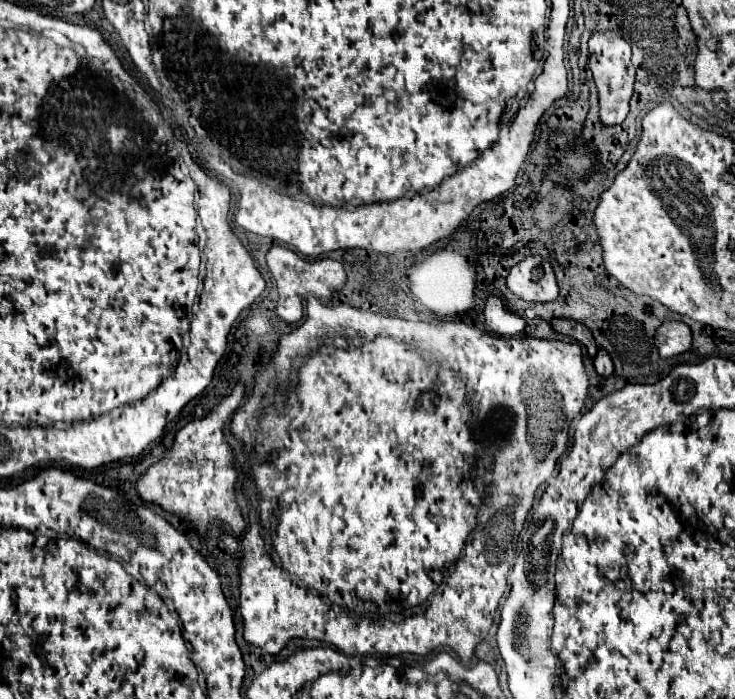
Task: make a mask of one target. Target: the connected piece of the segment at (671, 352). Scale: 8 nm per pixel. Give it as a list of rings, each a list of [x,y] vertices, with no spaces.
[[[669,321],[657,329],[655,345],[661,359],[681,355],[691,349],[691,329],[685,323]]]

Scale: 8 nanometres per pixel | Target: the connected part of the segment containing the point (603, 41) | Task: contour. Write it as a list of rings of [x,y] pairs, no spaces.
[[[595,31],[589,39],[589,69],[593,73],[599,91],[599,117],[601,123],[621,125],[629,113],[629,101],[633,95],[635,67],[631,63],[631,45],[613,31]]]

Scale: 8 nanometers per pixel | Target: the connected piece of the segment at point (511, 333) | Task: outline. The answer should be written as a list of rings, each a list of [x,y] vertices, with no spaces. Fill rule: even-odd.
[[[489,297],[485,303],[485,323],[499,337],[515,337],[525,329],[525,321],[519,313],[509,311],[499,297]]]

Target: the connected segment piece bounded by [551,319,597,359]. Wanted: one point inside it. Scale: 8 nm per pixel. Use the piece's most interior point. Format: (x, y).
(574, 329)

